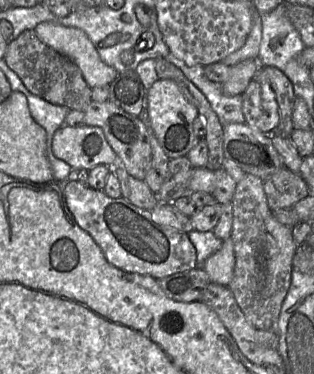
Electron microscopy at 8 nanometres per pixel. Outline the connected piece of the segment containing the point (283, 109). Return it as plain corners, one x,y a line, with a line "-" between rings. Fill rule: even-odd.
260,66
260,69
267,76
278,105
279,124
272,134
289,138
294,129
292,113
296,96
293,85
288,77
276,67

